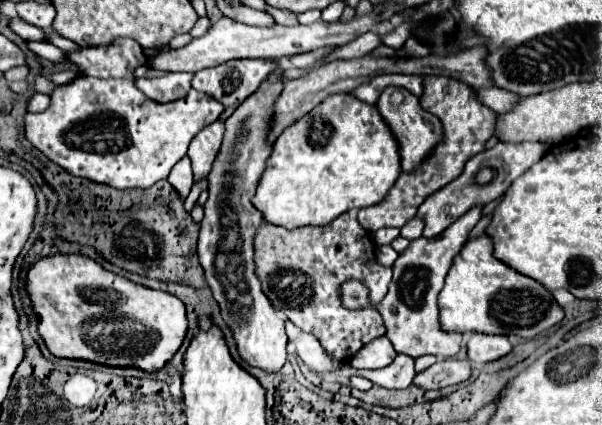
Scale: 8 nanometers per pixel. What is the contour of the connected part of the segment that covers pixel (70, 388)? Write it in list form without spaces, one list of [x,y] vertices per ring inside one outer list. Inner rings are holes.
[[[76,372],[64,386],[64,398],[74,406],[88,406],[98,390],[98,382],[82,372]]]

